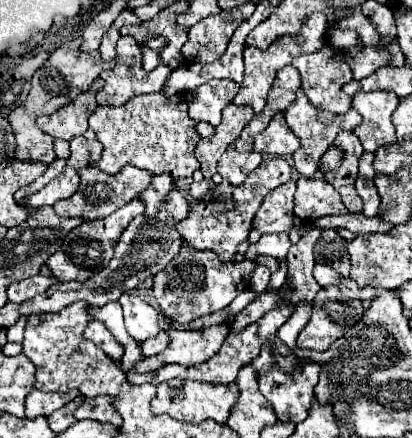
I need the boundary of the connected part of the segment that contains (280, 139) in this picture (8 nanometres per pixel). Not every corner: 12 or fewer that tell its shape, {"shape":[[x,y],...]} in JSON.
{"shape":[[282,112],[254,140],[260,154],[286,156],[300,148]]}

